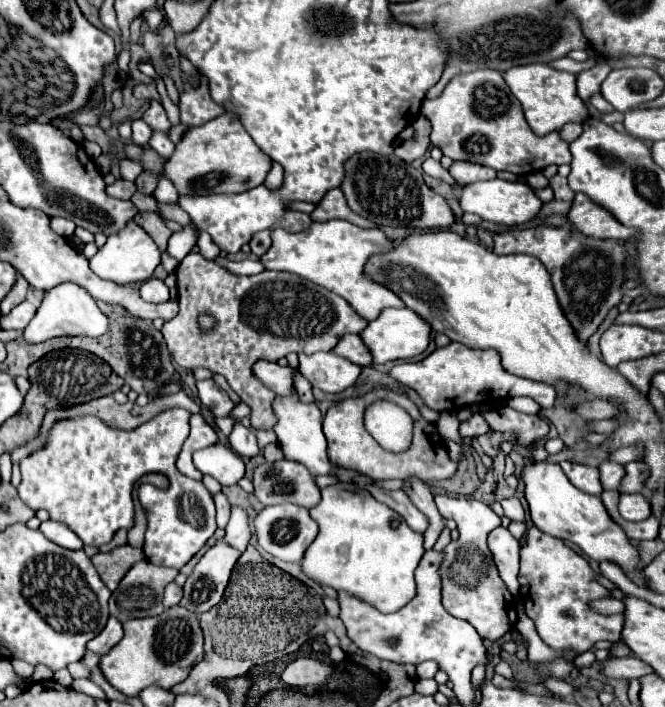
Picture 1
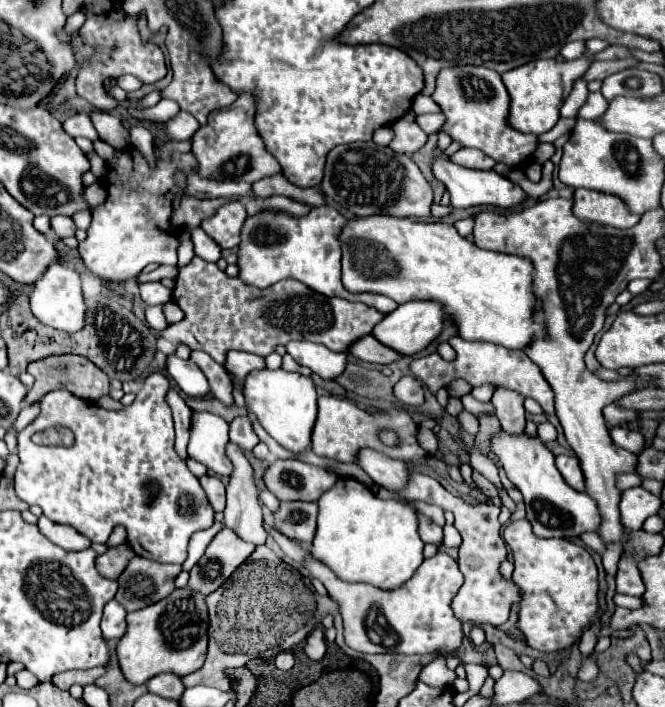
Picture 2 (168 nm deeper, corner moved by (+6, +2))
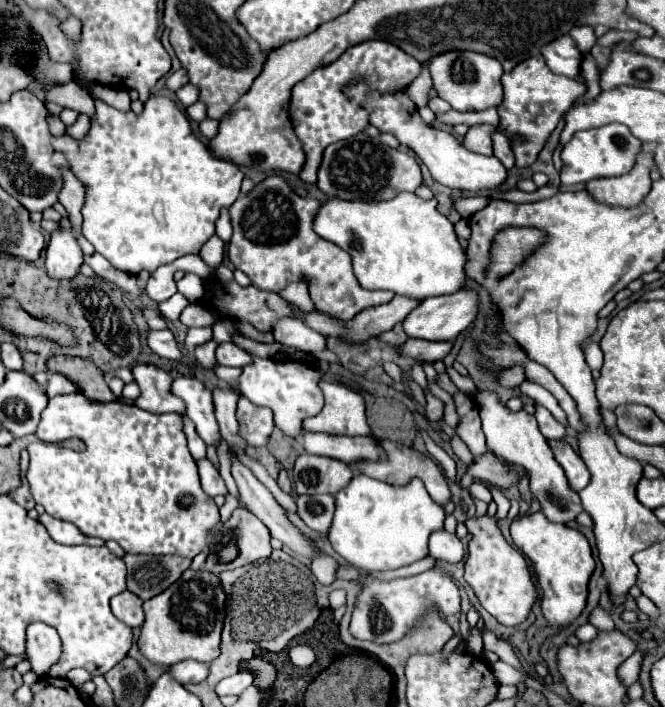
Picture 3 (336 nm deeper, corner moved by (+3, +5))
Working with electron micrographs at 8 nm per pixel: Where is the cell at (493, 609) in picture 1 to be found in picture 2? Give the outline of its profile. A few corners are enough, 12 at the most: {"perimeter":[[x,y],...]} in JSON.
{"perimeter":[[409,469],[391,491],[455,515],[463,537],[461,621],[503,625],[521,593],[499,573],[507,559],[499,507],[469,505]]}

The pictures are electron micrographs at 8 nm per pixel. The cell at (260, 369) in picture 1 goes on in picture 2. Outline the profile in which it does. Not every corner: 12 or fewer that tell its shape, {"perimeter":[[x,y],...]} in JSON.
{"perimeter":[[229,351],[225,369],[239,381],[265,369],[265,359],[247,351]]}

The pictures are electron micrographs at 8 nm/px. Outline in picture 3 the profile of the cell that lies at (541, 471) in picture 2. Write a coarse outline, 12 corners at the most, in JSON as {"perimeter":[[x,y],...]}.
{"perimeter":[[478,392],[486,444],[520,466],[540,512],[584,512],[538,422]]}

